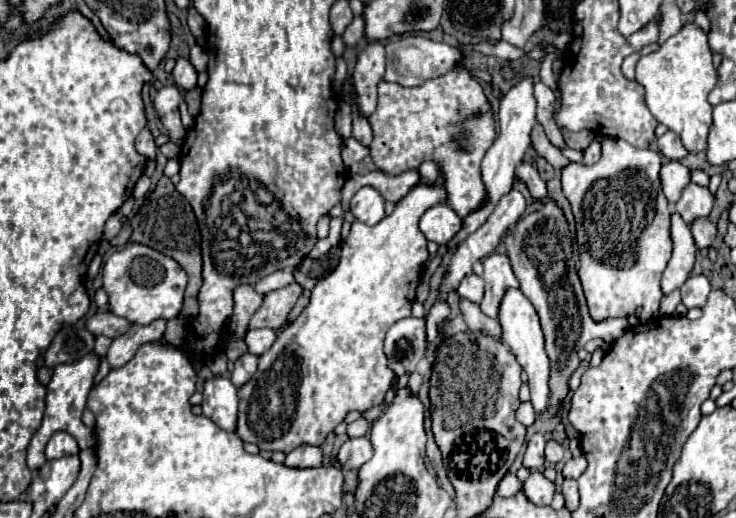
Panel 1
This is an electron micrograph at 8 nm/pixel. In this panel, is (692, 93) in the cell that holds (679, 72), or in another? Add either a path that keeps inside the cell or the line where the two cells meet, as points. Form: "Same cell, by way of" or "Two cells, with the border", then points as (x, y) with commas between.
Same cell, by way of (695, 82)

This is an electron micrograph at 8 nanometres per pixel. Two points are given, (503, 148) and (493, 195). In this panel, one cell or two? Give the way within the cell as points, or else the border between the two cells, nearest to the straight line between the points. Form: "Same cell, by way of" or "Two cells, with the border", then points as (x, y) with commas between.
Same cell, by way of (502, 176)

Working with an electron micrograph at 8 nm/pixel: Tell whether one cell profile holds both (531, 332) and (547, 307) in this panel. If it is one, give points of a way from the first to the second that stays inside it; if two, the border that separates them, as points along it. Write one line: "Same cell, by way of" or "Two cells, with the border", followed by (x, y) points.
Two cells, with the border (520, 288), (520, 291), (524, 293), (536, 308), (544, 332), (545, 346), (550, 358), (551, 369), (549, 378), (549, 406)

